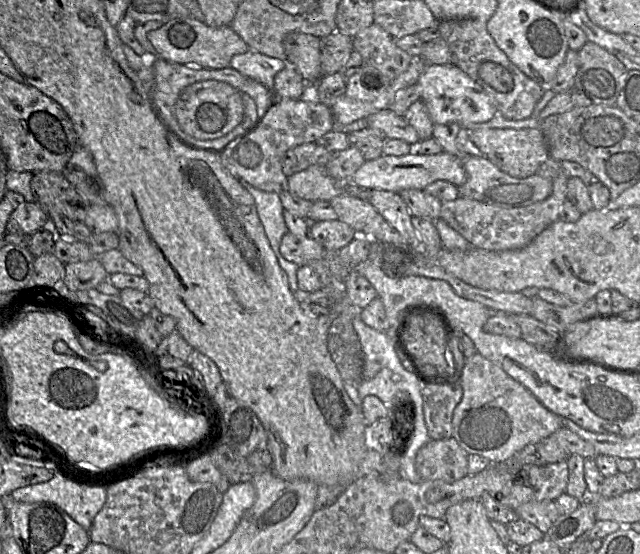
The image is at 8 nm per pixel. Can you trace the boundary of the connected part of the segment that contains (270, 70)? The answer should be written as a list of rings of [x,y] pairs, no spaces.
[[[250,50],[243,54],[235,55],[229,64],[231,68],[270,89],[275,97],[275,103],[281,98],[274,91],[275,76],[288,65],[286,59],[272,58]]]

